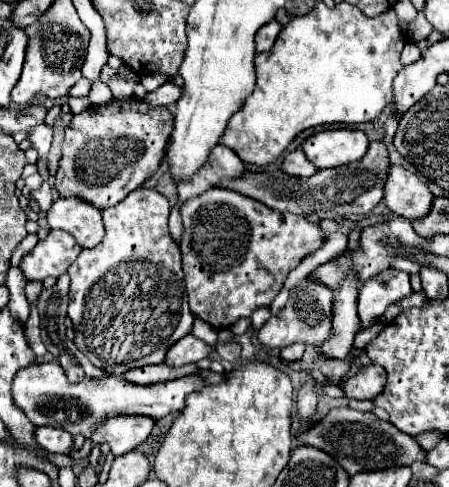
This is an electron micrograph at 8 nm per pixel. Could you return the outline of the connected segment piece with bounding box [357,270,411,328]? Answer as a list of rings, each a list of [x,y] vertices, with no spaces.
[[[385,270],[365,282],[357,296],[357,312],[363,326],[369,328],[375,318],[387,310],[389,304],[399,302],[407,294],[411,294],[409,274],[401,270]]]

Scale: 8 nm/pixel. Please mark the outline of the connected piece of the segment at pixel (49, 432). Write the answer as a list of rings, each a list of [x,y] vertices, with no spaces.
[[[39,426],[39,428],[35,428],[35,442],[47,452],[69,454],[71,434],[67,430],[53,428],[53,426]]]

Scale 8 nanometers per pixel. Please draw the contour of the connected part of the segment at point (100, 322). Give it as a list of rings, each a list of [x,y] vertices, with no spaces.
[[[137,188],[117,206],[101,212],[105,222],[105,238],[95,248],[81,250],[79,258],[69,266],[69,318],[75,330],[83,332],[87,350],[97,354],[107,374],[123,374],[131,368],[161,364],[167,350],[193,328],[193,314],[187,304],[185,276],[181,270],[181,252],[167,230],[169,202],[151,188]]]

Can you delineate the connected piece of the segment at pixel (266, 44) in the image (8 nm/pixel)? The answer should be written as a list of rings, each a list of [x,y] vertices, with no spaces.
[[[277,20],[267,22],[267,24],[257,32],[257,36],[255,36],[257,52],[267,52],[267,50],[271,50],[271,46],[273,46],[273,44],[275,44],[275,40],[277,40],[279,30],[281,30],[281,26],[279,26],[279,22],[277,22]]]

